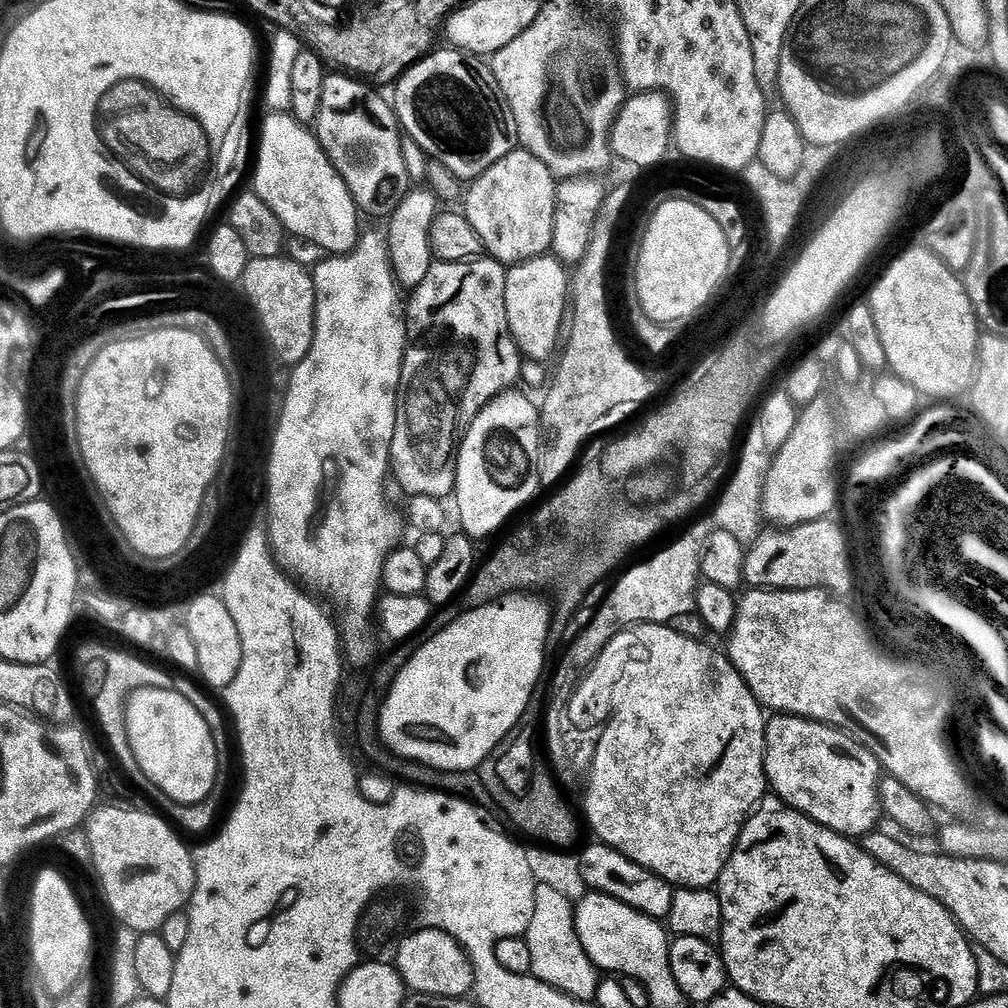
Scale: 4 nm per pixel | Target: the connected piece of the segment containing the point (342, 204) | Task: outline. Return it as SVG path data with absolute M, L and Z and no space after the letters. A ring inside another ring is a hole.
M268 114L264 120L264 125L260 128L260 149L256 152L256 185L254 191L257 196L262 198L262 202L266 202L266 206L270 206L270 210L274 210L274 214L282 223L284 223L285 233L301 236L304 240L309 240L312 244L317 244L324 251L324 254L348 254L353 251L352 248L356 244L356 239L360 236L360 219L361 213L358 211L354 198L350 194L350 190L346 186L346 182L338 174L328 156L324 153L324 146L320 143L320 139L316 137L315 131L311 127L305 126L297 122L295 116L291 114Z

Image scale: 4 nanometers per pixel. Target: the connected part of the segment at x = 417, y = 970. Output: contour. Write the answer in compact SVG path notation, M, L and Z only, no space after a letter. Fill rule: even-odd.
M422 928L405 935L399 941L395 967L413 993L421 996L467 997L473 991L476 979L472 973L472 960L460 943L439 928Z

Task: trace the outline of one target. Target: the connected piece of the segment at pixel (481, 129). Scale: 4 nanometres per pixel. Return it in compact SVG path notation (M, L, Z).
M444 46L441 52L432 50L412 67L403 71L395 81L396 100L394 107L400 120L401 129L407 139L413 140L426 153L429 161L441 164L452 176L471 182L477 180L490 166L502 162L506 154L517 151L518 137L516 123L510 106L501 93L499 84L491 75L480 76L477 61L460 50Z

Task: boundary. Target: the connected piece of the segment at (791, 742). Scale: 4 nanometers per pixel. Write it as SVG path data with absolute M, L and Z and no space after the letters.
M776 714L767 721L764 729L764 773L768 776L768 783L771 791L779 796L789 808L796 809L803 816L808 816L814 822L818 822L823 828L828 828L831 832L837 832L840 836L849 838L863 838L870 832L877 831L876 823L882 820L882 809L880 807L880 781L882 779L882 765L880 757L873 754L871 747L859 744L856 740L851 740L844 732L839 732L839 727L830 724L820 724L817 720L806 720L802 716L790 716L787 714Z

